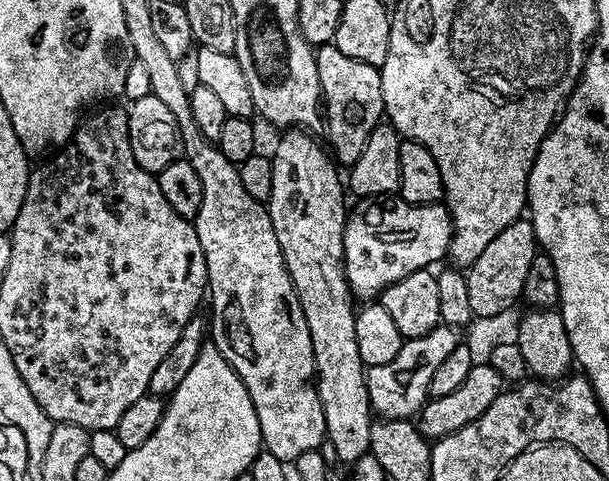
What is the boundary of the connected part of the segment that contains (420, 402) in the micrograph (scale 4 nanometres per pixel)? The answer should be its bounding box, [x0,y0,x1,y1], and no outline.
[366,323,460,420]

